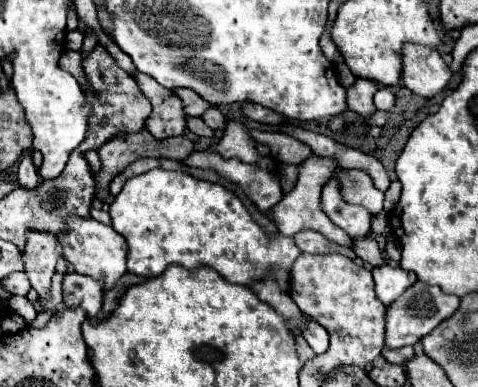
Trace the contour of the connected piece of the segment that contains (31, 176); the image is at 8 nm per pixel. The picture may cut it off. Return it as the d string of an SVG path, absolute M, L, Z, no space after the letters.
M26 155L18 167L18 185L24 189L34 189L40 183L40 175L36 171L36 167L32 165L30 155Z

